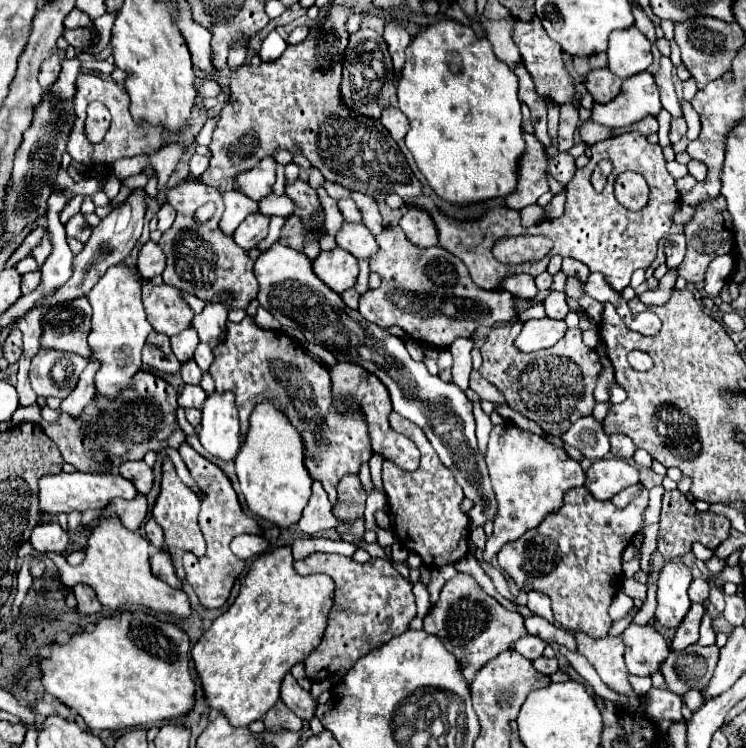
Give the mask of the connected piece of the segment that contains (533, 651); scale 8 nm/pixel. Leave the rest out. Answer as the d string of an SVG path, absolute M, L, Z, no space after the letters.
M528 633L528 635L520 637L520 639L516 639L510 649L514 649L516 653L520 653L522 657L534 661L534 659L538 659L538 657L542 655L542 651L544 651L546 645L548 645L548 643L546 643L544 639L540 639L538 635L530 635L530 633Z

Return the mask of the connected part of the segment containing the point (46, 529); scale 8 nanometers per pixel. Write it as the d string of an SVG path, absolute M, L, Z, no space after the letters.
M40 523L34 527L30 543L38 553L64 553L70 537L58 523Z

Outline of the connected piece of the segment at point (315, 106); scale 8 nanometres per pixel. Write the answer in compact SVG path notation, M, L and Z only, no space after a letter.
M330 5L326 19L310 27L302 43L286 47L278 61L262 63L260 67L242 65L232 73L230 101L222 107L218 125L212 133L210 167L198 181L220 191L234 191L240 173L250 171L262 157L284 149L292 155L306 157L326 179L348 189L370 193L380 205L384 225L398 225L400 213L388 205L384 209L386 193L420 197L422 185L412 175L404 153L382 123L358 117L340 103L338 85L342 77L342 57L350 37L346 31L350 13L352 9L346 5Z

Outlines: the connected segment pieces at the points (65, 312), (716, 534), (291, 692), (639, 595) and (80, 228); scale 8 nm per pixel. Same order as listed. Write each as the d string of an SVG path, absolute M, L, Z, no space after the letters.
M78 297L46 309L42 319L42 347L62 349L90 359L92 351L86 341L92 327L90 319L90 303L86 297Z
M678 489L666 491L662 499L662 515L660 515L660 533L656 539L656 549L662 557L680 557L692 551L692 543L702 543L708 549L716 549L730 531L730 521L722 513L712 513L712 511L698 511L694 503L690 503Z
M290 673L282 681L280 697L286 703L286 707L290 707L300 719L310 721L314 717L314 711L316 711L314 697L310 695L310 691L304 691Z
M624 578L621 585L621 590L628 595L628 597L646 601L646 585L642 585L633 578Z
M82 213L74 215L74 217L66 223L66 235L68 235L68 237L74 237L74 239L78 239L78 241L82 241L82 243L90 237L90 233L92 233L92 227L84 221Z

